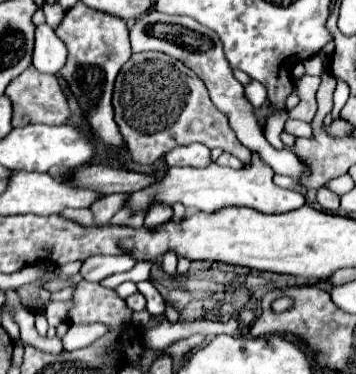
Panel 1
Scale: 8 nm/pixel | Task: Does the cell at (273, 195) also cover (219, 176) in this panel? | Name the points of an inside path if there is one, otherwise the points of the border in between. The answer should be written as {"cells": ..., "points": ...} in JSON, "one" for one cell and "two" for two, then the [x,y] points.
{"cells":"one","points":[[246,187]]}

